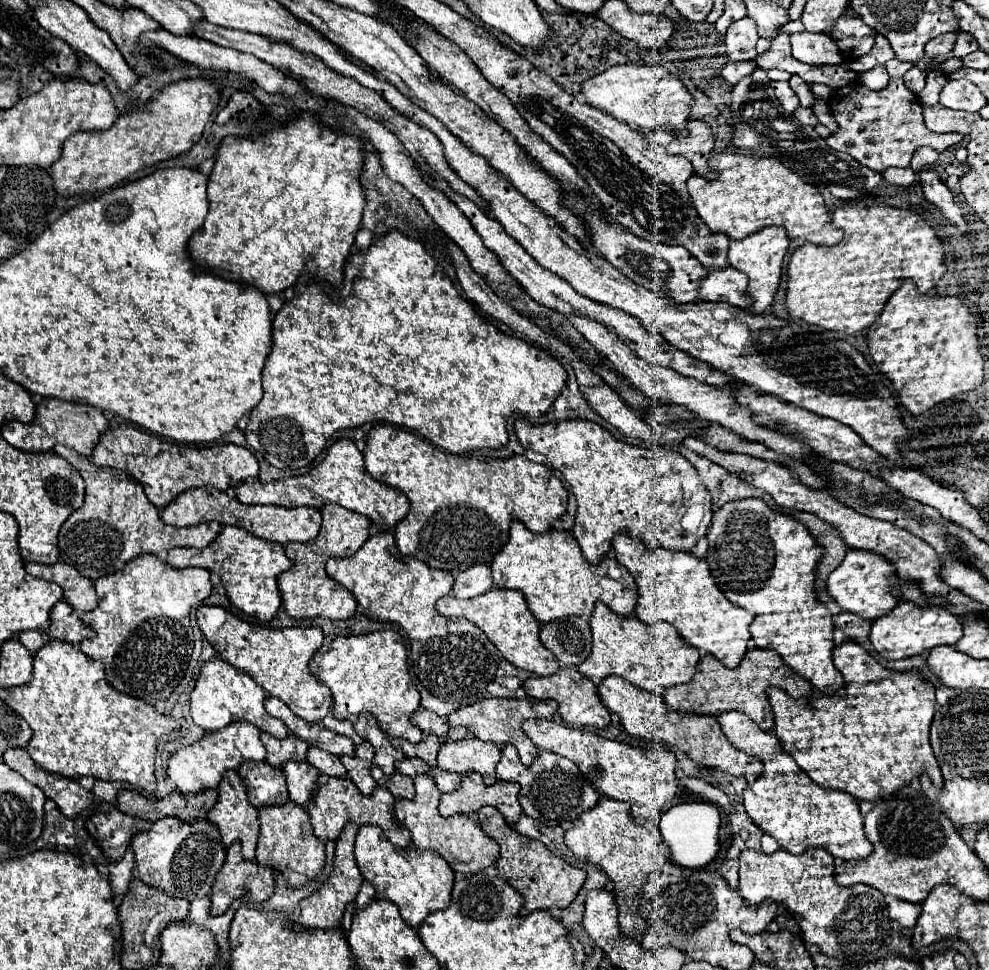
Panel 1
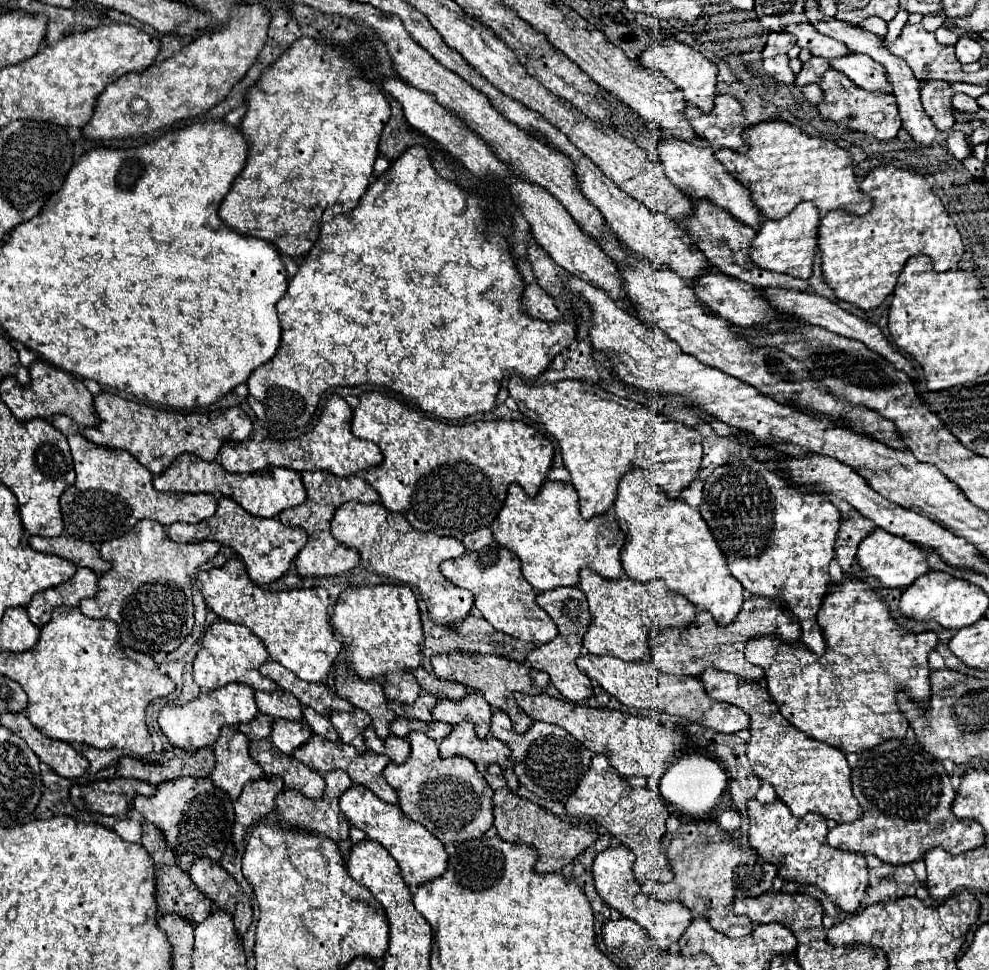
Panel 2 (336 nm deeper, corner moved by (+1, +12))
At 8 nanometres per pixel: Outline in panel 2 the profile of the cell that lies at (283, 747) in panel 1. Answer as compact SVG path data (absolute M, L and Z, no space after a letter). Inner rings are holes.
M282 689L274 693L256 691L256 705L260 713L268 715L270 719L288 719L288 721L302 719L302 705L290 693Z

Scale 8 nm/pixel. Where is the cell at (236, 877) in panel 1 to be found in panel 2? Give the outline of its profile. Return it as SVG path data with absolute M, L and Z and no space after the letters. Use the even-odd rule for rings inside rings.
M278 777L248 783L242 789L240 797L234 803L234 809L236 809L236 823L232 831L234 847L242 845L248 833L248 827L268 817L276 809L276 795L280 795L282 789L284 789L284 783Z

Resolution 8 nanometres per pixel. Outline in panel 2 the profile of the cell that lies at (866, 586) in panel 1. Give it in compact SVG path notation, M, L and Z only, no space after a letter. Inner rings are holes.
M876 529L870 533L870 537L866 537L866 541L862 541L862 545L858 545L856 561L866 575L874 577L882 587L888 589L906 589L916 581L916 577L928 573L926 553L922 553L918 545L904 541L904 537L886 533L884 529Z

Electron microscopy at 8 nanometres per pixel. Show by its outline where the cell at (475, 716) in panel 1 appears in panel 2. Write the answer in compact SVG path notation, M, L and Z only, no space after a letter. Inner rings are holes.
M470 653L434 655L432 657L432 667L434 667L434 675L438 675L438 679L462 683L472 691L480 691L486 701L488 701L488 693L490 693L490 699L492 699L490 703L494 707L500 705L502 689L506 685L510 687L510 691L522 691L522 693L532 693L534 691L534 679L532 679L528 667L524 667L516 661L508 661L504 657L496 657L496 655L470 655Z

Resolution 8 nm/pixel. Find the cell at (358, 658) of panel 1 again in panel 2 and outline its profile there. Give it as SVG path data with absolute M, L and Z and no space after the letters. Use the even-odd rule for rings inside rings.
M374 585L352 587L342 591L334 605L332 625L348 647L348 663L360 679L384 677L384 693L388 701L414 703L420 695L420 685L412 671L422 663L424 633L416 597L406 585Z

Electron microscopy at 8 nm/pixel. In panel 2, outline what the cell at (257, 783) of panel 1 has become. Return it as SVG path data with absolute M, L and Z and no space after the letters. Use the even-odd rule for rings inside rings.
M258 715L254 721L238 725L238 731L242 731L250 741L268 739L270 737L270 729L272 729L272 719L268 715Z

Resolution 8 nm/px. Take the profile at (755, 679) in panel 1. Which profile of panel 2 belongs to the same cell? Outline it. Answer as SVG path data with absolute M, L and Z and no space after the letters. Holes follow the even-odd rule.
M752 597L748 599L734 625L730 627L718 627L710 613L700 613L680 635L678 629L664 629L664 631L654 631L650 637L650 651L654 657L654 663L658 669L666 675L686 675L686 677L700 677L702 671L706 669L720 669L734 673L746 681L760 681L762 679L762 669L748 663L744 657L744 647L750 639L762 637L762 635L774 635L776 639L784 643L796 643L800 637L800 625L798 621L778 603L772 599L760 599Z

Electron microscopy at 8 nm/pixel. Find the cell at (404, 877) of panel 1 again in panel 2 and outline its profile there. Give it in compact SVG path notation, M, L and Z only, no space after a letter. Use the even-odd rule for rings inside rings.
M362 785L350 787L340 797L340 811L346 815L346 819L354 827L362 829L368 839L386 847L386 851L396 859L396 863L402 871L402 877L410 889L416 889L420 883L432 881L446 871L448 855L444 851L444 845L424 825L410 821L398 805L384 803L370 789L366 789Z

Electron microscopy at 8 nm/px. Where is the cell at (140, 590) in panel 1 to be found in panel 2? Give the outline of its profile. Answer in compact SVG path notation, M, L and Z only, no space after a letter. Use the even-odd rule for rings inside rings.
M150 519L138 521L132 531L126 535L112 539L100 547L100 557L112 563L112 569L100 577L98 593L92 599L84 599L80 603L80 611L90 619L110 619L118 625L120 631L120 645L134 649L138 653L156 655L160 651L172 653L178 649L184 639L190 635L194 627L194 605L192 605L192 575L194 571L216 557L220 545L216 541L202 541L202 543L174 543L168 539L164 527Z

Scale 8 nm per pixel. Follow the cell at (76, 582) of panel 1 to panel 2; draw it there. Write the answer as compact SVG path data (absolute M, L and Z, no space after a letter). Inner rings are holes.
M60 535L60 537L50 537L50 539L48 537L30 537L30 547L34 551L46 553L46 555L56 555L56 557L68 559L78 569L86 567L98 575L104 575L110 571L110 563L104 561L90 543L74 539L72 535Z

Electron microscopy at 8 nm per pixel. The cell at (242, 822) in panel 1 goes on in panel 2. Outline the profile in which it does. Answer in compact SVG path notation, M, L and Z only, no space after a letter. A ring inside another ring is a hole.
M222 727L220 737L214 745L216 767L210 775L212 783L226 791L230 801L236 801L242 787L250 781L264 777L260 765L248 753L248 737L234 727Z

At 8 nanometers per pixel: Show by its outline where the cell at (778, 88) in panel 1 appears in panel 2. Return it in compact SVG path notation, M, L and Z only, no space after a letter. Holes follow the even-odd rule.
M776 55L776 57L764 59L762 67L778 83L782 83L782 85L792 85L794 83L794 73L788 65L788 55Z

